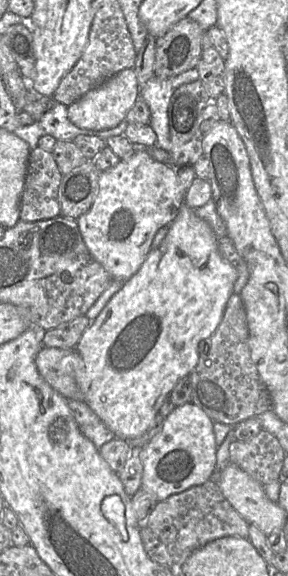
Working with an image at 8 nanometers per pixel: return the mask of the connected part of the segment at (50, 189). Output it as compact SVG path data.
M39 147L31 150L21 196L20 220L36 222L60 216L59 186L62 177L63 174L53 158L52 152L47 152Z

